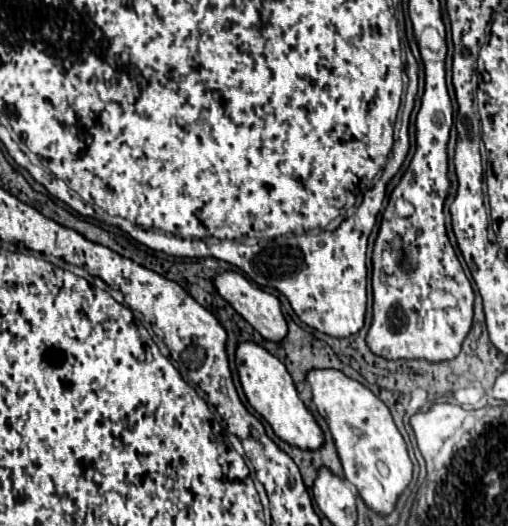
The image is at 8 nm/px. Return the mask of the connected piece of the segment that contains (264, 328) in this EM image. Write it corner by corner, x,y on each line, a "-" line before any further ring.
221,273
221,275
215,277
213,285
217,287
219,295
221,295
227,303
231,303
231,307
233,307
253,329
257,329
257,331
263,335
263,339
267,339
267,341
277,341
277,343
285,339
285,335
289,333
289,329
287,329
285,315
283,315
283,311
281,311
281,301
279,301
275,295
271,295
271,293
267,293
267,291
255,287
251,281
247,281
247,279
245,279
243,275
239,275
239,273

